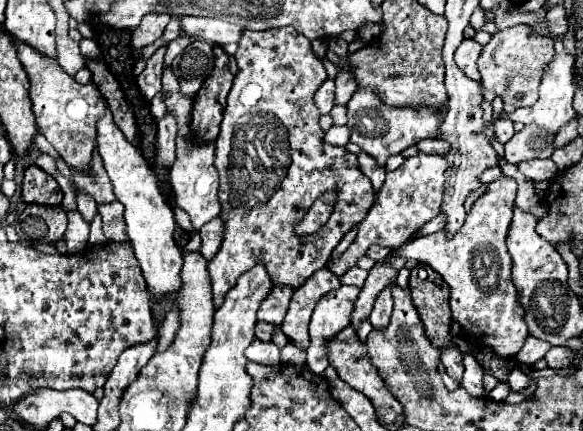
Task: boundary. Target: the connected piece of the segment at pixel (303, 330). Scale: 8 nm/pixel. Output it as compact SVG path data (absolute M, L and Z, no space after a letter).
M322 268L316 274L312 274L312 278L306 280L294 292L292 302L288 306L288 314L280 328L300 349L306 350L310 345L308 322L310 322L314 306L324 294L328 294L330 290L336 290L338 286L340 286L340 280L334 278L334 274L330 274L326 268Z

